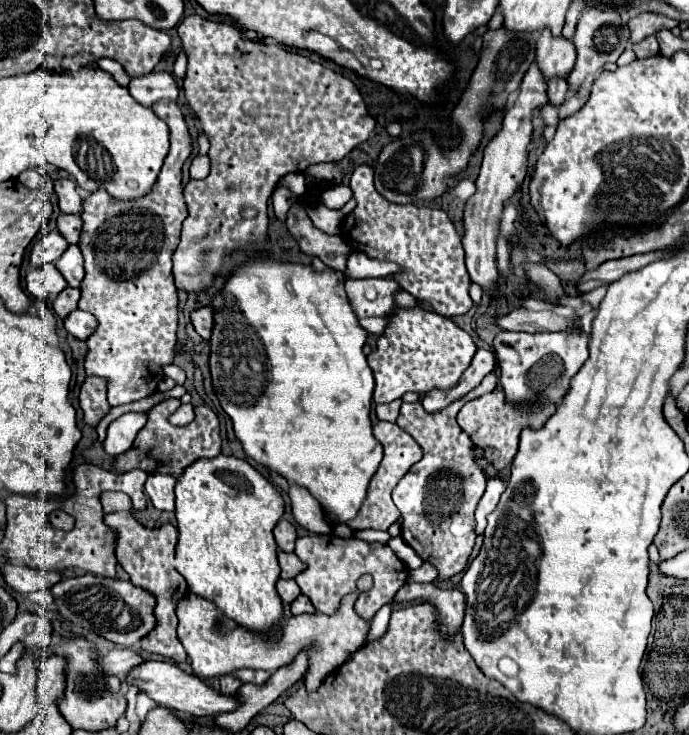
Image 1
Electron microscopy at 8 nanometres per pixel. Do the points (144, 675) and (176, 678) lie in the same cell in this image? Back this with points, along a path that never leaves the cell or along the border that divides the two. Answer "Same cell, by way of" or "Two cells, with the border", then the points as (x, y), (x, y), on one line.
Same cell, by way of (160, 673)

